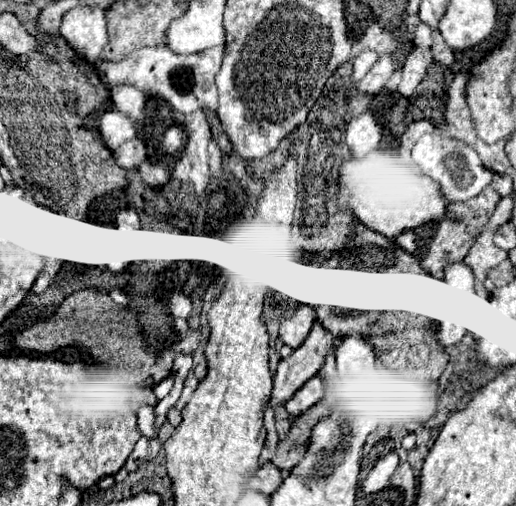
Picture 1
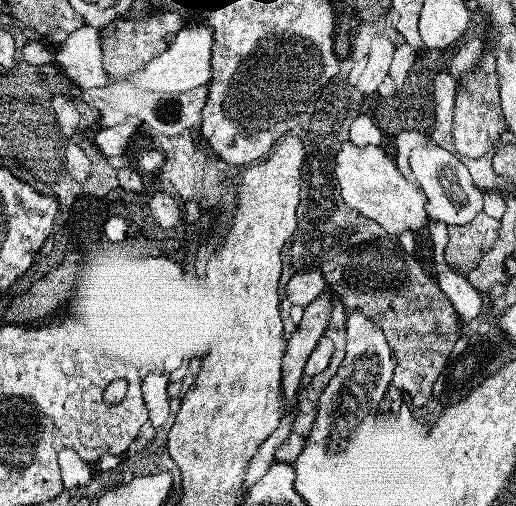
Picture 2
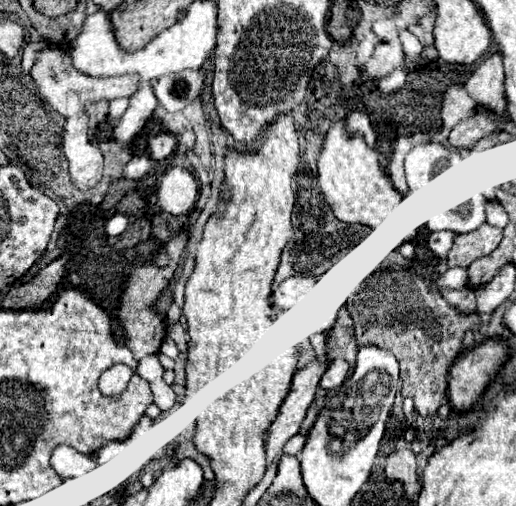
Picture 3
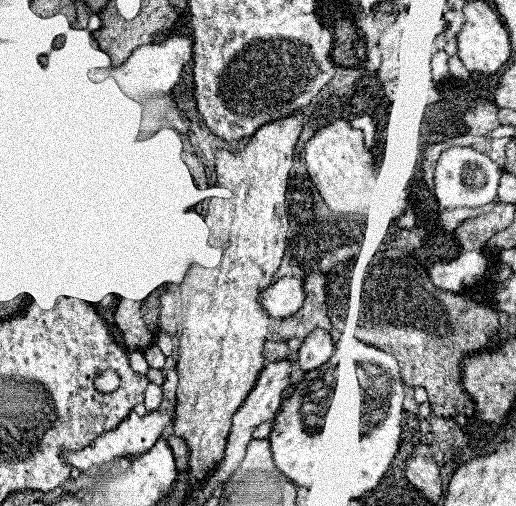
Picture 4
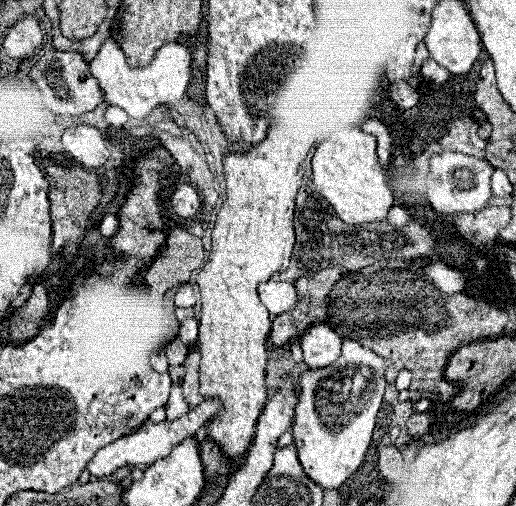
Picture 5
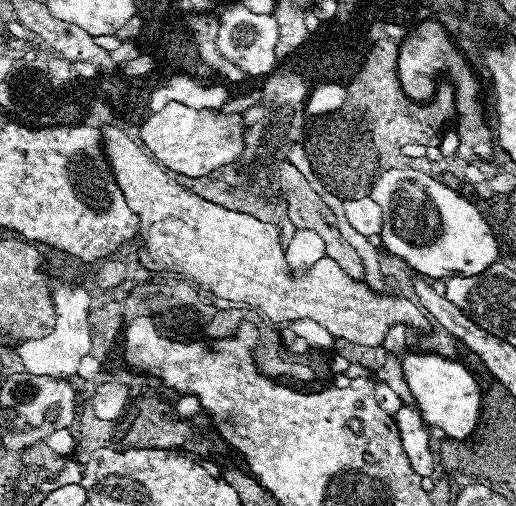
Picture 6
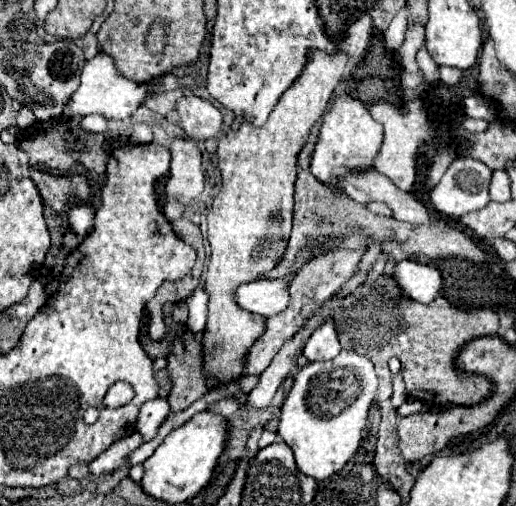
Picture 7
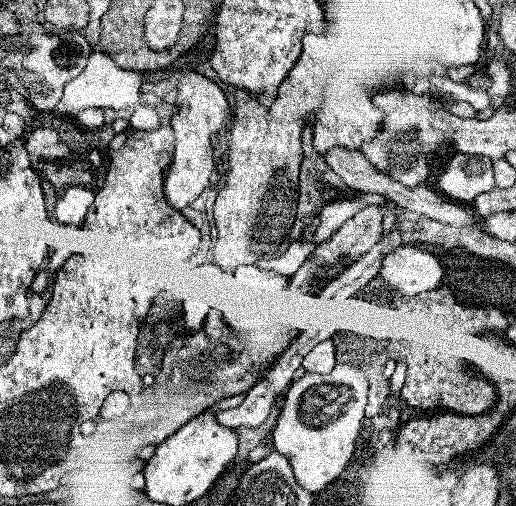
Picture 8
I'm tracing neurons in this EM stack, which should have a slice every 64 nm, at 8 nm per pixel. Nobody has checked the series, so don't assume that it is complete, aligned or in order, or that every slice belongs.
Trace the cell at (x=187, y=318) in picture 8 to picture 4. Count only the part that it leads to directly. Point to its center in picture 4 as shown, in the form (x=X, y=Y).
(x=163, y=339)

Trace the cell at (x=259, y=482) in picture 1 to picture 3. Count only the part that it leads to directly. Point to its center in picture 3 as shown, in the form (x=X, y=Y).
(x=294, y=448)

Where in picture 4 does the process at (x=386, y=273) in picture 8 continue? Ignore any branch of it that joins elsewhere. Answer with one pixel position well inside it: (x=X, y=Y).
(x=468, y=269)

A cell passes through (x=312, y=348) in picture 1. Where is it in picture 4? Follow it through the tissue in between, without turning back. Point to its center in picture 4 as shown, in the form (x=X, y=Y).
(x=258, y=409)

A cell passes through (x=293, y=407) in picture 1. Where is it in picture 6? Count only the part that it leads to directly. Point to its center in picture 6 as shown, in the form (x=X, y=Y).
(x=366, y=215)

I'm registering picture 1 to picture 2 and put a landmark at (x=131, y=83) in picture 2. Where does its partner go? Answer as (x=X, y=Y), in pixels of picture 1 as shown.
(x=143, y=51)

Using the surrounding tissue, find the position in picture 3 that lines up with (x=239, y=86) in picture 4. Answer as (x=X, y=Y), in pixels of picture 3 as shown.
(x=250, y=64)

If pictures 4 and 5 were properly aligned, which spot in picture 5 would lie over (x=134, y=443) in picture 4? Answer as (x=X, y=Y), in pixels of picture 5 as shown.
(x=151, y=453)

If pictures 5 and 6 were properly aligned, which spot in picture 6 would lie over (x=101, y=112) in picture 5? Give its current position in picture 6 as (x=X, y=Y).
(x=81, y=374)

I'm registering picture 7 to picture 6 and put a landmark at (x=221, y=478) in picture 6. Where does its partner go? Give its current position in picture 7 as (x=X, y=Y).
(x=31, y=277)

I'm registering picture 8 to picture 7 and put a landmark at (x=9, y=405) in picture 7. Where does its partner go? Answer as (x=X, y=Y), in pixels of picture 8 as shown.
(x=5, y=418)

